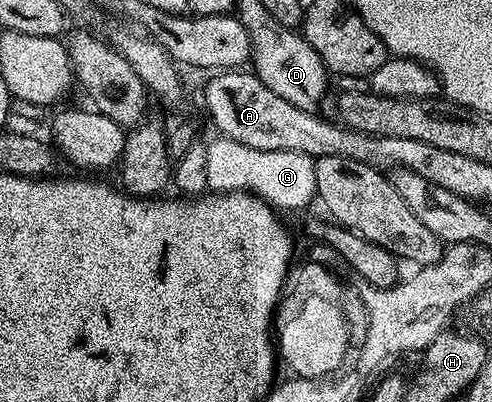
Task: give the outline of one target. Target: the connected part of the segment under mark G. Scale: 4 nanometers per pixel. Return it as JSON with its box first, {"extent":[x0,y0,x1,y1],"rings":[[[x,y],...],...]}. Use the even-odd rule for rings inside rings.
{"extent":[206,135,316,210],"rings":[[[222,135],[206,142],[207,189],[212,194],[224,191],[250,191],[266,199],[276,210],[303,209],[316,200],[315,158],[293,151],[257,151]]]}

